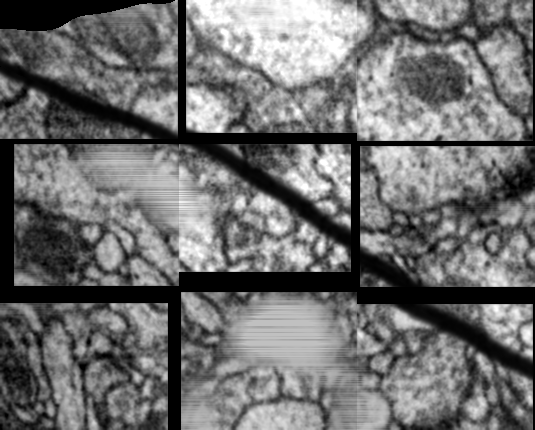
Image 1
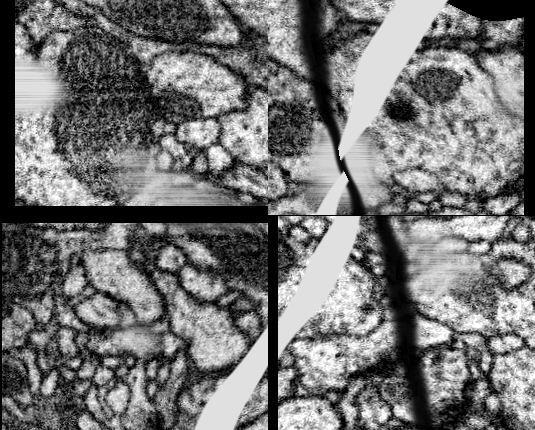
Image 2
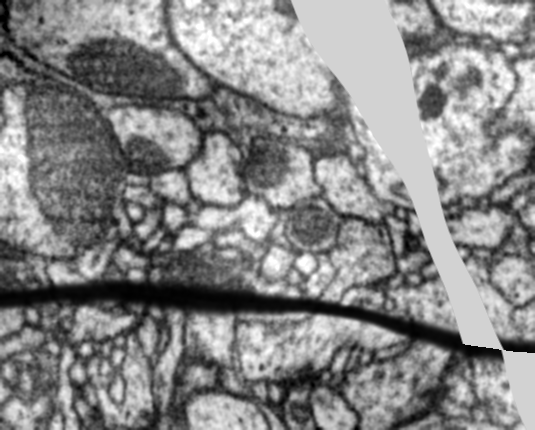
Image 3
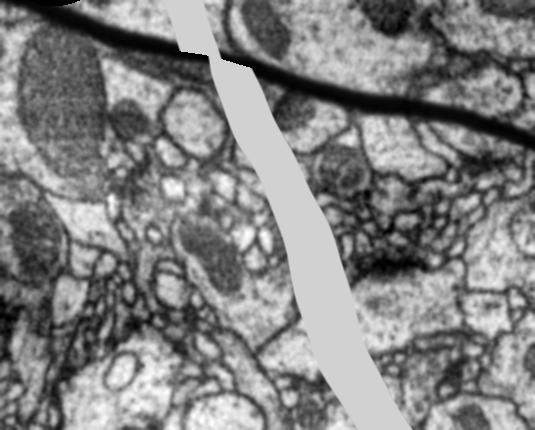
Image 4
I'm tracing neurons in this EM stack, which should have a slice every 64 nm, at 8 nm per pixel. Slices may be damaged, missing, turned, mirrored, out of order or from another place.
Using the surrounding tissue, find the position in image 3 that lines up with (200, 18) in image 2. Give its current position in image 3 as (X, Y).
(157, 68)

